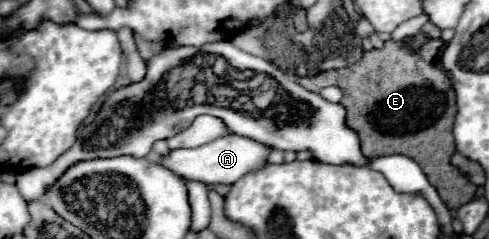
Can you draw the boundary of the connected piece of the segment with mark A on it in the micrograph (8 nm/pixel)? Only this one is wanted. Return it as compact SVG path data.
M224 135L212 143L206 143L196 149L176 149L168 157L158 159L158 161L162 165L166 165L170 171L174 171L176 175L180 175L182 179L196 179L196 181L202 181L208 185L216 185L216 183L236 183L246 173L260 171L262 167L268 165L270 153L272 153L270 145L264 145L250 137Z

